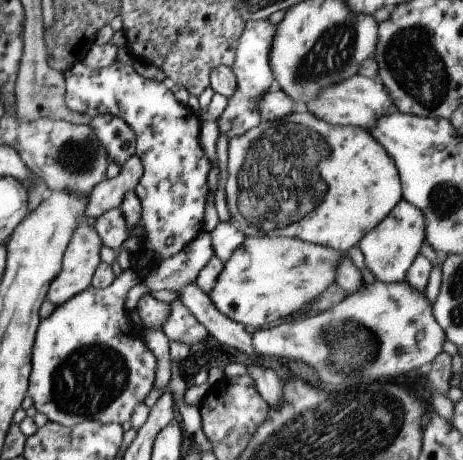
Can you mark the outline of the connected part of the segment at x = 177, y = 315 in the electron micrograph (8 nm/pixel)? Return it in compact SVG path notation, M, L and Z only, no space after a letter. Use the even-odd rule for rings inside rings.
M180 301L170 303L170 316L164 322L162 331L174 342L193 346L207 339L209 332L194 318L194 314Z

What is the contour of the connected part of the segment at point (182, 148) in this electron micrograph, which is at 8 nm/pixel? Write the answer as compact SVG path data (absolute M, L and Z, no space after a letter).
M120 61L96 70L89 69L83 62L76 63L63 75L66 81L66 106L72 112L88 114L91 117L102 114L118 116L136 134L135 154L140 157L143 166L142 178L135 188L142 207L138 226L145 231L140 248L134 253L136 258L142 255L145 267L152 268L158 266L162 260L176 256L203 231L211 162L205 158L206 154L200 144L201 121L198 113L190 109L187 104L176 101L167 82L144 78L133 67L126 66Z

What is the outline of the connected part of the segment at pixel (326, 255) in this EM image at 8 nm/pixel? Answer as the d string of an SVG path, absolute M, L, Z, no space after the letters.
M246 237L224 263L224 270L209 298L230 320L252 328L264 328L266 324L300 310L306 303L312 304L328 286L337 284L336 268L346 255L330 246L312 244L300 238Z

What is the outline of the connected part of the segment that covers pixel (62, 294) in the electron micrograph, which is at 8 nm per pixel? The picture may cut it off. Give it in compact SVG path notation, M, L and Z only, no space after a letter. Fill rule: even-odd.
M86 222L80 224L66 247L62 270L50 284L46 299L58 307L90 288L94 273L101 263L100 250L103 245L94 226Z

